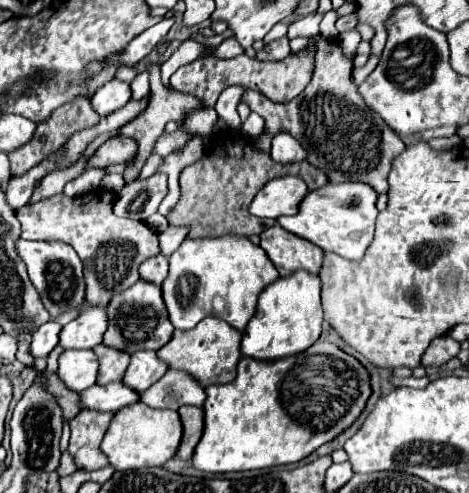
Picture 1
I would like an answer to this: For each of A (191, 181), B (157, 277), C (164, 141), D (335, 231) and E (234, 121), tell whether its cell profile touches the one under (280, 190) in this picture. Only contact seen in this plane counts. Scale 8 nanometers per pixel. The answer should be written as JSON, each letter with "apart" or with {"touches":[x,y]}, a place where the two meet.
{"A":{"touches":[264,185]},"B":"apart","C":"apart","D":{"touches":[297,210]},"E":"apart"}

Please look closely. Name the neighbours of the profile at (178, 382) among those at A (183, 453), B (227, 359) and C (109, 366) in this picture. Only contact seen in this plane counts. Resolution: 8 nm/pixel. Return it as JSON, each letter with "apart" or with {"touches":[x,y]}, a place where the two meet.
{"A":{"touches":[190,405]},"B":{"touches":[189,375]},"C":"apart"}

